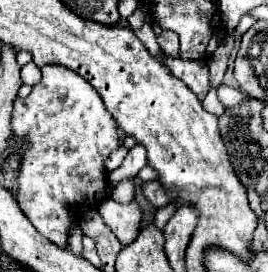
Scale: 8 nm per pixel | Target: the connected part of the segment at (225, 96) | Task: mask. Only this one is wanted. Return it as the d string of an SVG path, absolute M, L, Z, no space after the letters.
M224 84L218 88L218 98L220 98L220 102L222 102L226 108L232 108L232 106L236 106L236 104L240 104L240 102L244 100L244 96L242 96L240 90L228 88L228 86L224 86Z

